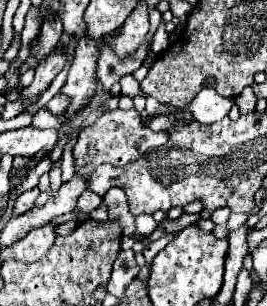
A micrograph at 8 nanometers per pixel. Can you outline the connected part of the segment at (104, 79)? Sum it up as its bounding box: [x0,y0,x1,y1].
[97,28,155,92]

